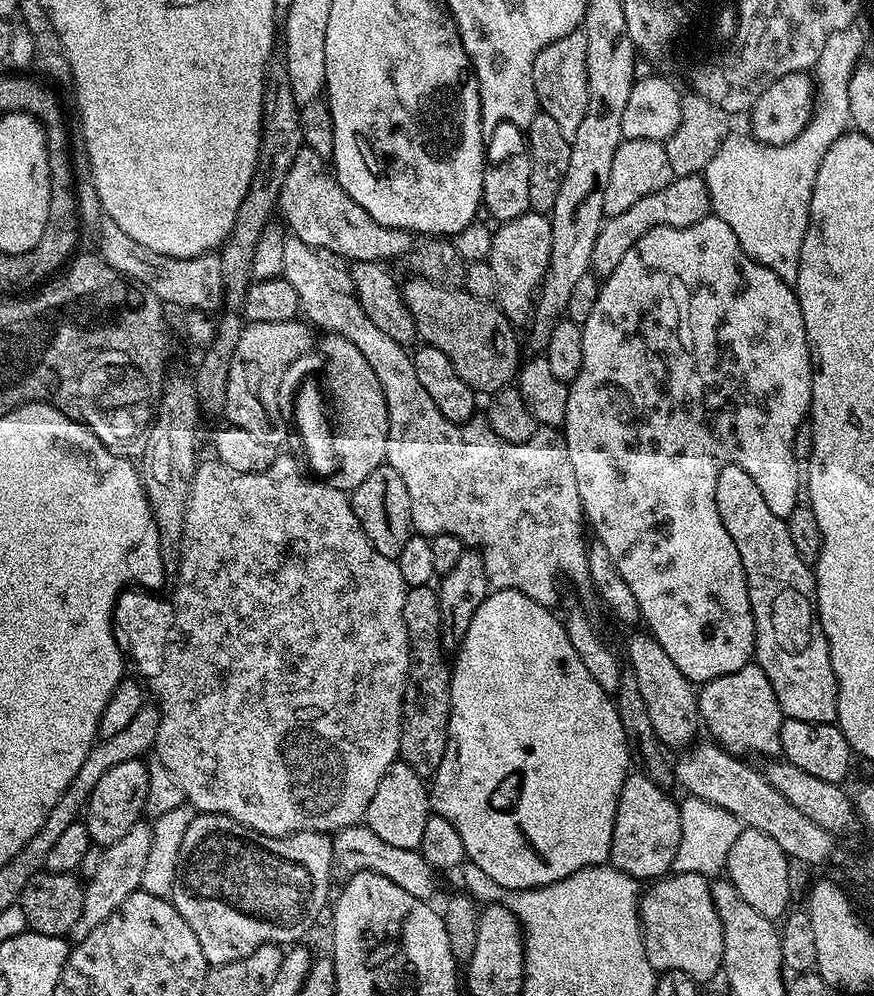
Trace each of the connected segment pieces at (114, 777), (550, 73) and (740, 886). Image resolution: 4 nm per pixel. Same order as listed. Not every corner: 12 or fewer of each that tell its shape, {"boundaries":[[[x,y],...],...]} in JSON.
{"boundaries":[[[148,767],[98,778],[82,823],[93,845],[118,842],[145,815]],[[586,34],[534,58],[539,111],[571,142],[588,109]],[[745,827],[726,876],[758,914],[780,918],[793,897],[788,857]]]}

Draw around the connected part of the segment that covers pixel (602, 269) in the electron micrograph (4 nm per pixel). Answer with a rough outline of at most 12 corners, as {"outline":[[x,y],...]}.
{"outline":[[703,175],[677,176],[605,219],[591,271],[609,276],[655,228],[711,211]]}

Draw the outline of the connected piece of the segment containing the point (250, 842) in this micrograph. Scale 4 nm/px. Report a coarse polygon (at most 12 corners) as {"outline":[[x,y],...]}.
{"outline":[[213,812],[170,899],[215,966],[292,946],[334,872],[327,832]]}

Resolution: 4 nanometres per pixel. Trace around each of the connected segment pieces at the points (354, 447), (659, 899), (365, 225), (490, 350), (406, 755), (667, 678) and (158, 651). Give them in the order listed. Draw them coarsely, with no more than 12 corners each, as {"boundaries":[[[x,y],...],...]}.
{"boundaries":[[[328,334],[330,477],[352,493],[386,463],[386,394],[362,350]],[[669,874],[641,895],[657,973],[712,980],[724,931],[709,877]],[[300,149],[278,212],[306,246],[393,262],[413,233],[374,222],[325,157]],[[403,281],[417,337],[473,392],[517,379],[517,329],[495,303]],[[409,588],[400,756],[432,778],[446,754],[452,674],[439,591]],[[644,630],[630,671],[665,749],[702,728],[693,681]],[[126,588],[113,608],[121,652],[154,680],[175,629],[171,601]]]}

